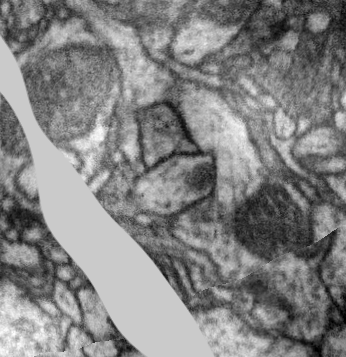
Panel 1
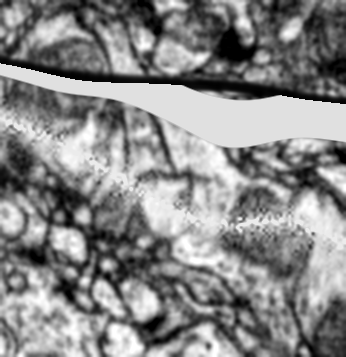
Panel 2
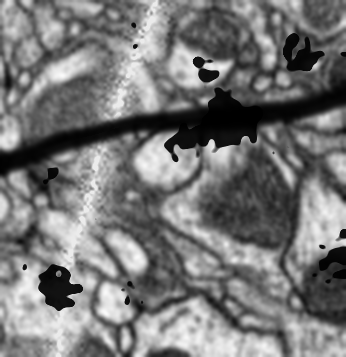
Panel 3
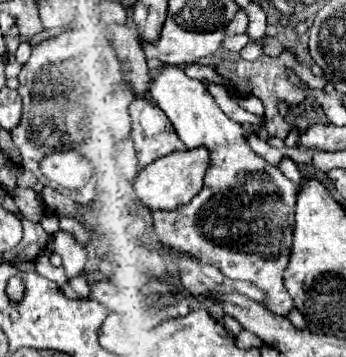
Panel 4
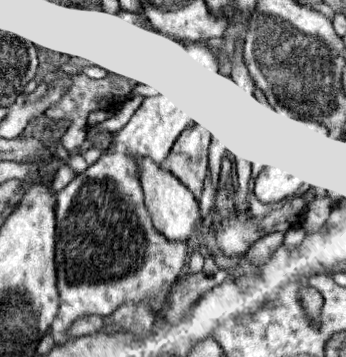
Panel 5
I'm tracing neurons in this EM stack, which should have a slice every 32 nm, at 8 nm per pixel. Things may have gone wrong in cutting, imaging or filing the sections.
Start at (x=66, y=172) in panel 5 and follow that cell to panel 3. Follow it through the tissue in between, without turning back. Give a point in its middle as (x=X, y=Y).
(x=295, y=159)

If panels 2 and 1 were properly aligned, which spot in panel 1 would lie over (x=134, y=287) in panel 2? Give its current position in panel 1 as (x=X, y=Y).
(x=89, y=295)

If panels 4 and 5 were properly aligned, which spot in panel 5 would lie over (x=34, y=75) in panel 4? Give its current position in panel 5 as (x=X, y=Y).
(x=330, y=47)

